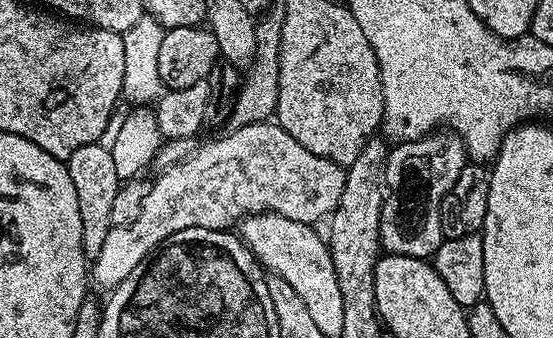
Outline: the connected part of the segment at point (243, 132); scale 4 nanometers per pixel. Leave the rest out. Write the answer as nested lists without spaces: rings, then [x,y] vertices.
[[[271,120],[259,121],[241,129],[228,131],[225,137],[217,141],[208,141],[204,146],[193,148],[187,159],[177,165],[163,170],[157,181],[150,184],[150,195],[146,195],[146,203],[142,203],[142,211],[138,211],[138,219],[134,223],[113,225],[106,235],[106,243],[102,251],[90,265],[90,277],[105,291],[111,291],[138,267],[152,252],[170,235],[178,235],[178,231],[186,231],[194,227],[203,229],[223,229],[235,226],[254,213],[277,213],[295,221],[327,218],[338,207],[338,199],[342,199],[342,187],[346,183],[345,166],[334,163],[325,157],[314,155],[294,139],[281,125]]]

